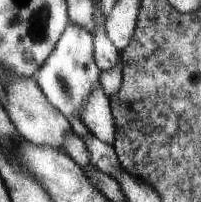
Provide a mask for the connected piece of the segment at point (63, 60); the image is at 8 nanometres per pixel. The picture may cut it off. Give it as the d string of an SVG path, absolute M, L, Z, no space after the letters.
M69 22L57 42L56 49L40 68L36 81L48 97L48 101L68 120L78 120L90 130L91 135L83 139L90 151L94 169L101 171L115 180L120 179L123 169L112 147L115 137L115 121L109 104L109 97L101 88L102 71L97 66L96 52L93 48L93 37L85 28Z

